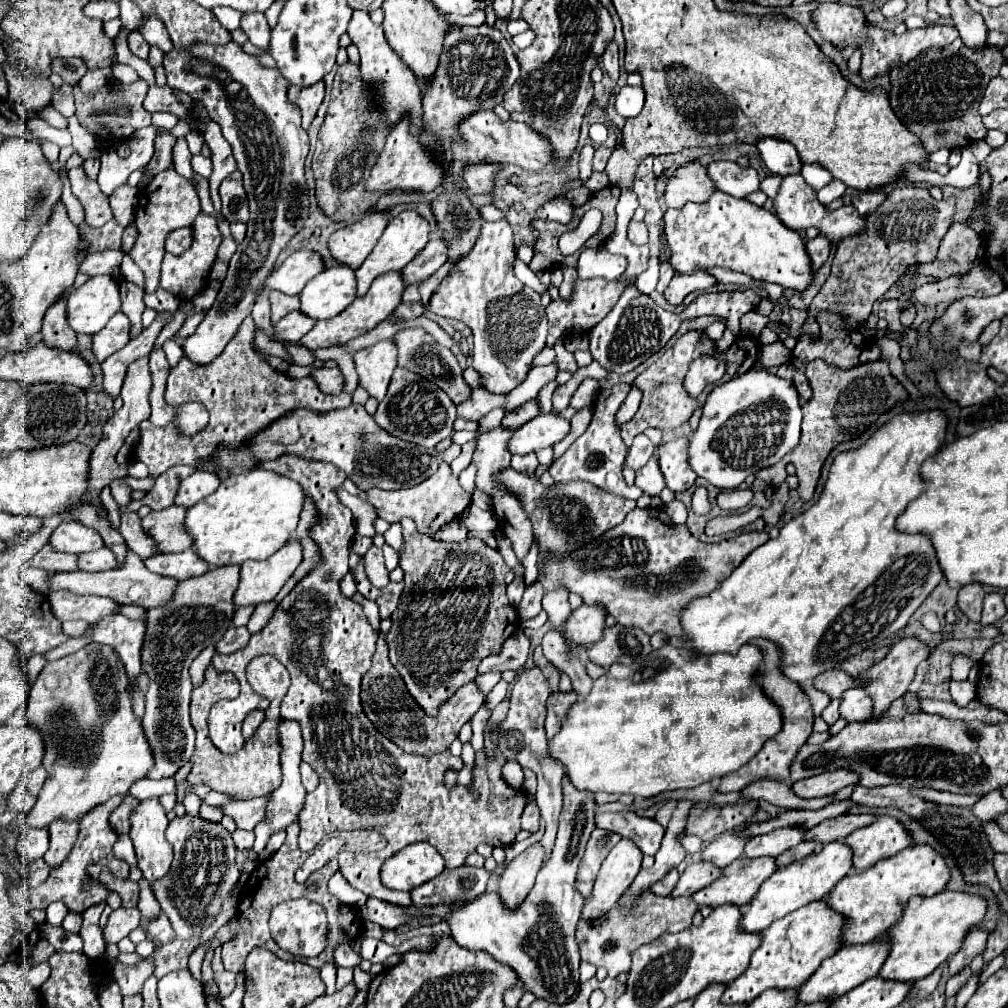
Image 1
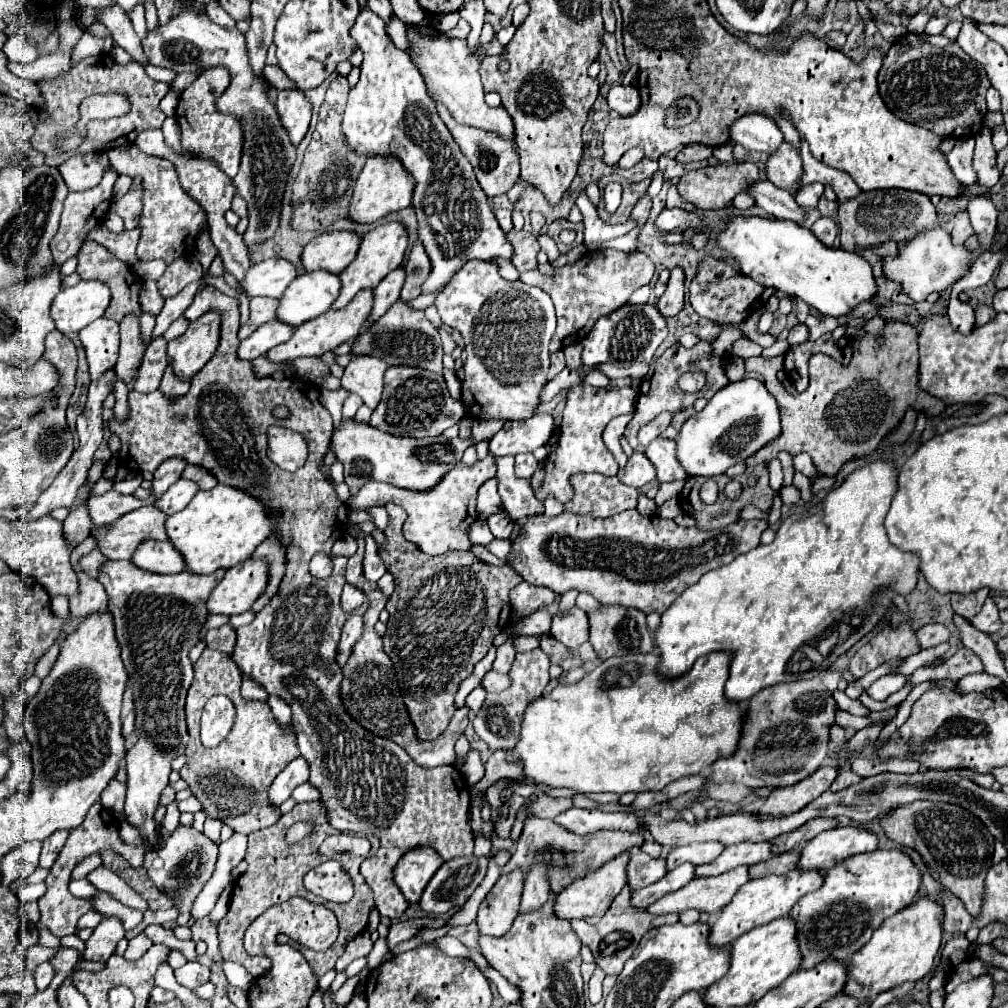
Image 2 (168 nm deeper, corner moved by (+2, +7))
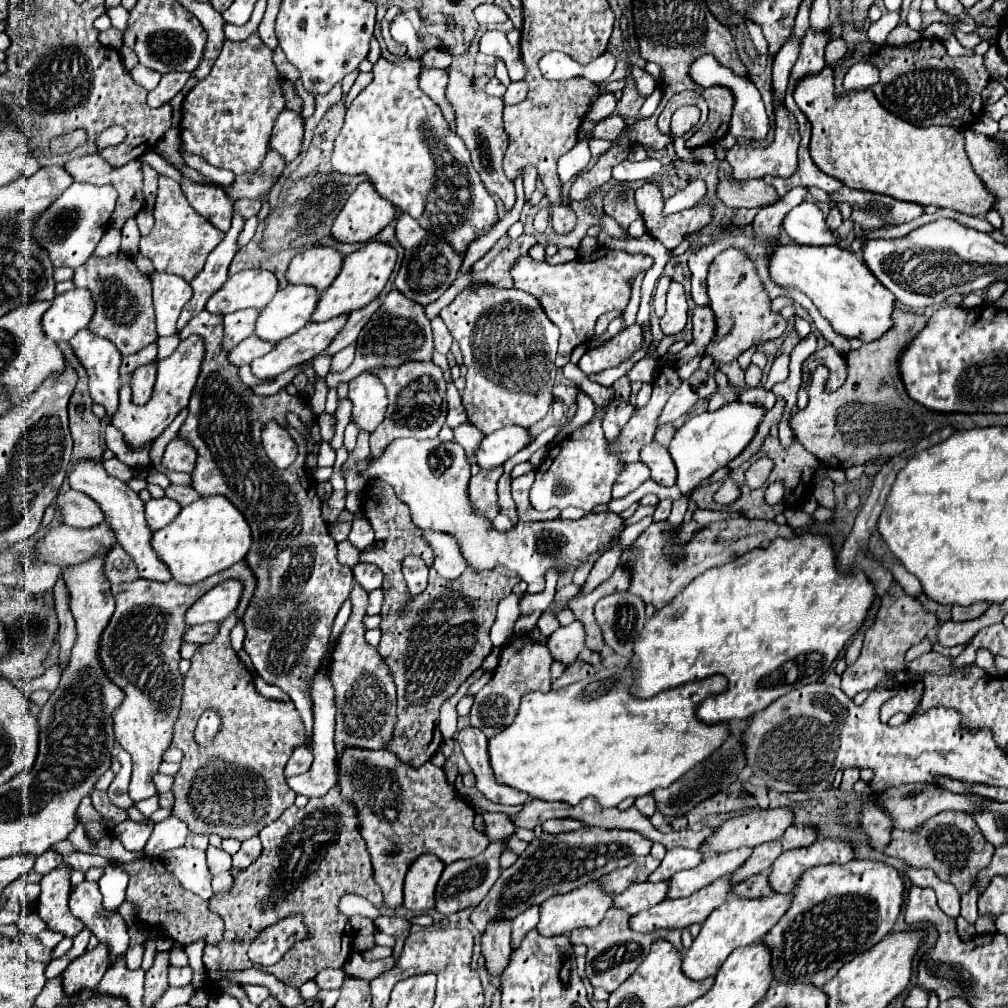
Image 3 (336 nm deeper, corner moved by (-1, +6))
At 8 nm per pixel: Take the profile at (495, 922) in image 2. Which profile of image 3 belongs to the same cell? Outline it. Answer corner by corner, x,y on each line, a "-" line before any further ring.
511,921
489,923
481,937
481,951
487,959
487,973
491,977
501,977
511,957

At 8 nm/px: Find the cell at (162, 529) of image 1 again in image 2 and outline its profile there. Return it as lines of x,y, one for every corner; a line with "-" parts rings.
142,506
108,526
92,526
92,534
98,538
98,550
110,560
130,560
134,550
146,542
168,542
164,530
166,514
154,506

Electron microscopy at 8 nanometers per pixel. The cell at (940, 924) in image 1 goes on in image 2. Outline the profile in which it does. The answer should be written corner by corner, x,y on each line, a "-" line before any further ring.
924,896
918,902
896,912
880,924
880,930
872,934
872,940
860,954
848,962
848,982
844,986
846,994
854,998
876,998
880,992
900,986
904,982
916,982
932,970
936,952
942,944
942,922
944,908
932,896

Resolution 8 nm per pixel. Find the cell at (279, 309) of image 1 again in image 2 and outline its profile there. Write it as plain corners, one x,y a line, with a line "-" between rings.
252,298
250,300
250,320
246,324
240,326
238,338
244,340
248,338
258,326
262,326
264,322
270,322
276,318
276,298

